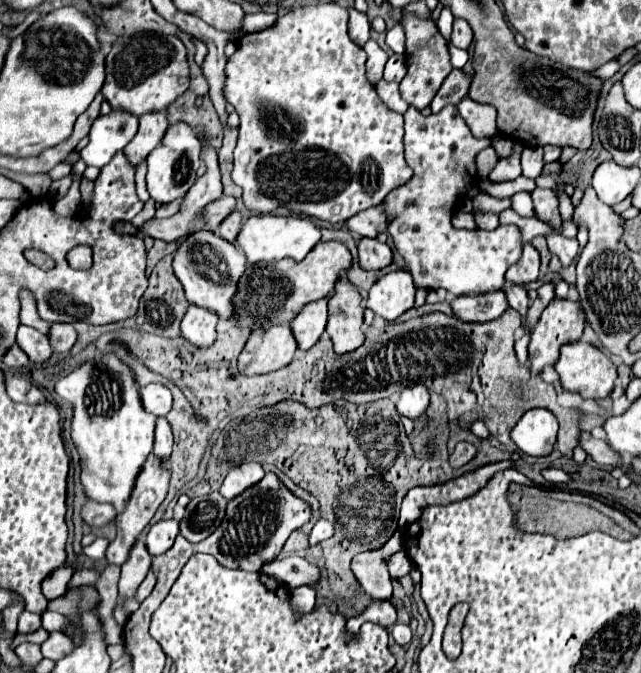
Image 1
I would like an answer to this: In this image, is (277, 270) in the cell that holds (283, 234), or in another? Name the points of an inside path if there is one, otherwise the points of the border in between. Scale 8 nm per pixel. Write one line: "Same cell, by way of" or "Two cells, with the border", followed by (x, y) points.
Two cells, with the border (247, 264), (281, 261), (287, 258), (300, 262), (321, 240)

